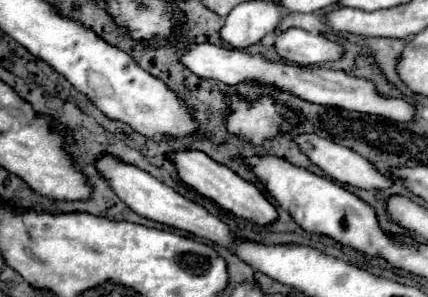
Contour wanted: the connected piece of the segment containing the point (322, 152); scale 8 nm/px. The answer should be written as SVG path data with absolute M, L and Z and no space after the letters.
M302 133L294 141L300 145L300 149L308 155L308 159L314 165L318 165L328 177L336 179L338 183L346 183L346 185L352 185L352 187L358 187L358 189L374 189L374 191L384 191L384 189L392 187L392 179L390 177L386 177L384 173L380 173L368 159L364 159L362 155L354 153L348 147L336 145L336 143L328 141L328 139L322 139L322 137L314 135L314 133L312 135L304 135Z

